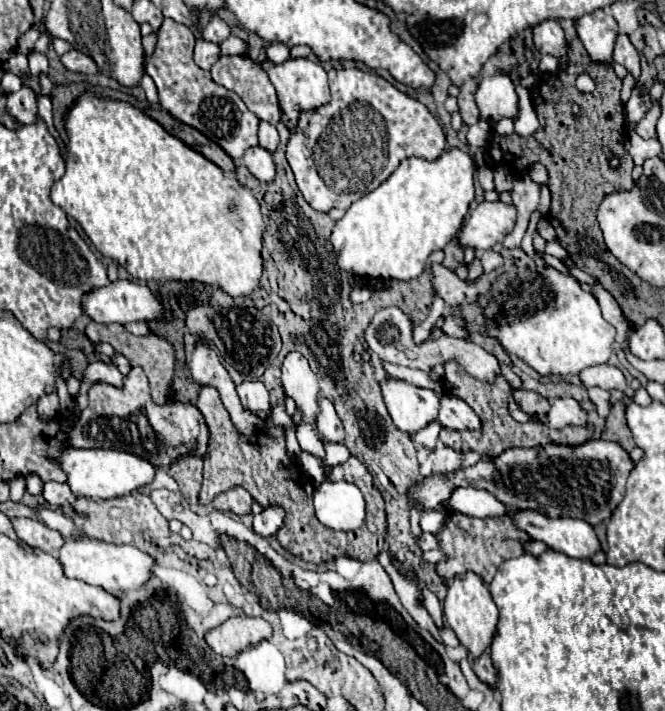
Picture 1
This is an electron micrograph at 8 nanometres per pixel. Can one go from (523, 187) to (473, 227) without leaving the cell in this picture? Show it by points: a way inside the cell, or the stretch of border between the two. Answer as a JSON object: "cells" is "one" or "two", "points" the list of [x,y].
{"cells":"two","points":[[502,245],[514,229],[517,220],[517,210],[513,203]]}

